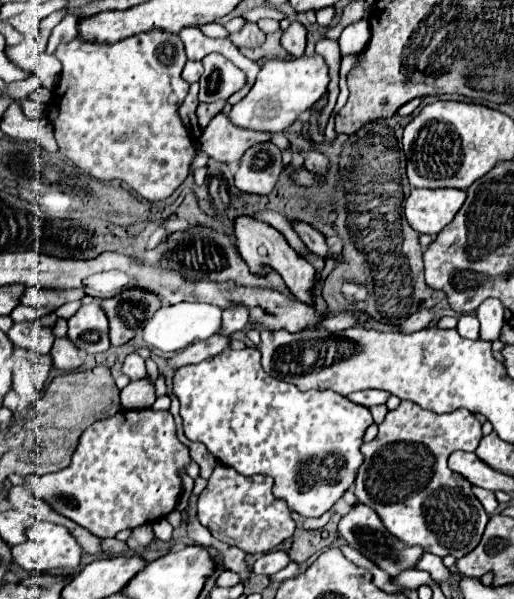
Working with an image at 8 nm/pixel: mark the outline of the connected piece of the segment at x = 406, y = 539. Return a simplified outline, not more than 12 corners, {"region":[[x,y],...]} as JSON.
{"region":[[405,400],[355,496],[403,544],[461,558],[489,516],[451,472],[481,422]]}

